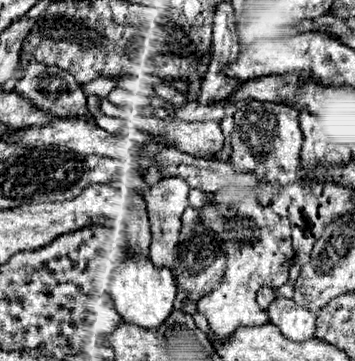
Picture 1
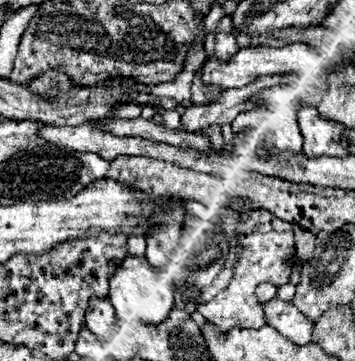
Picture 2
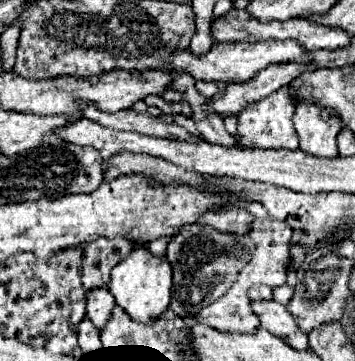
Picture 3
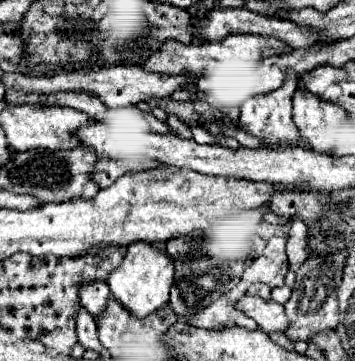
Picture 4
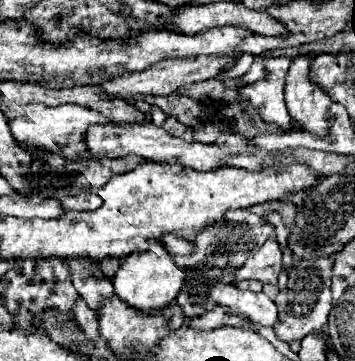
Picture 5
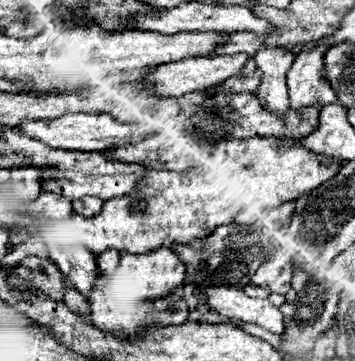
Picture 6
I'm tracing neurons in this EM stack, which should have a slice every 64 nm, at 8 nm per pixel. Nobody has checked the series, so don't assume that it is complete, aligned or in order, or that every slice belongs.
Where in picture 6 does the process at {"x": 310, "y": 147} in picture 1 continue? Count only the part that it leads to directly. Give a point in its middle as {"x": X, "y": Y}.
{"x": 305, "y": 79}

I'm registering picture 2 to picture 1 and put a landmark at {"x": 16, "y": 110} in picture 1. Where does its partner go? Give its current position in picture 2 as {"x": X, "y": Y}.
{"x": 14, "y": 109}

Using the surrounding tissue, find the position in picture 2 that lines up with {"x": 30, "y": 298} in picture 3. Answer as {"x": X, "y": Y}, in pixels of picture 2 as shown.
{"x": 27, "y": 302}

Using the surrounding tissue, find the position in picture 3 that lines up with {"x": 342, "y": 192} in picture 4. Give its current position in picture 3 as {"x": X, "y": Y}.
{"x": 342, "y": 192}

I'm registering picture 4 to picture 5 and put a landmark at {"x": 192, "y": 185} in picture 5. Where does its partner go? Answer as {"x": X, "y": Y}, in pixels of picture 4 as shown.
{"x": 198, "y": 190}

